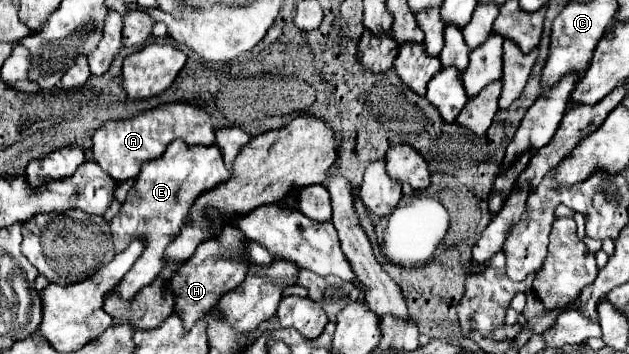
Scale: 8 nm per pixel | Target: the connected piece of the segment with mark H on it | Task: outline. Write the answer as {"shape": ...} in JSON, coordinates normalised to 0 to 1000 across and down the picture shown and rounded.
{"shape":[[[359,638],[343,672],[334,672],[331,684],[318,689],[312,701],[308,729],[302,729],[296,746],[289,746],[289,757],[283,757],[270,797],[270,814],[280,831],[277,881],[289,893],[296,927],[305,927],[308,910],[318,904],[347,853],[353,831],[372,819],[391,785],[388,768],[397,746],[391,729],[391,684],[394,672],[378,655],[378,644]]]}

